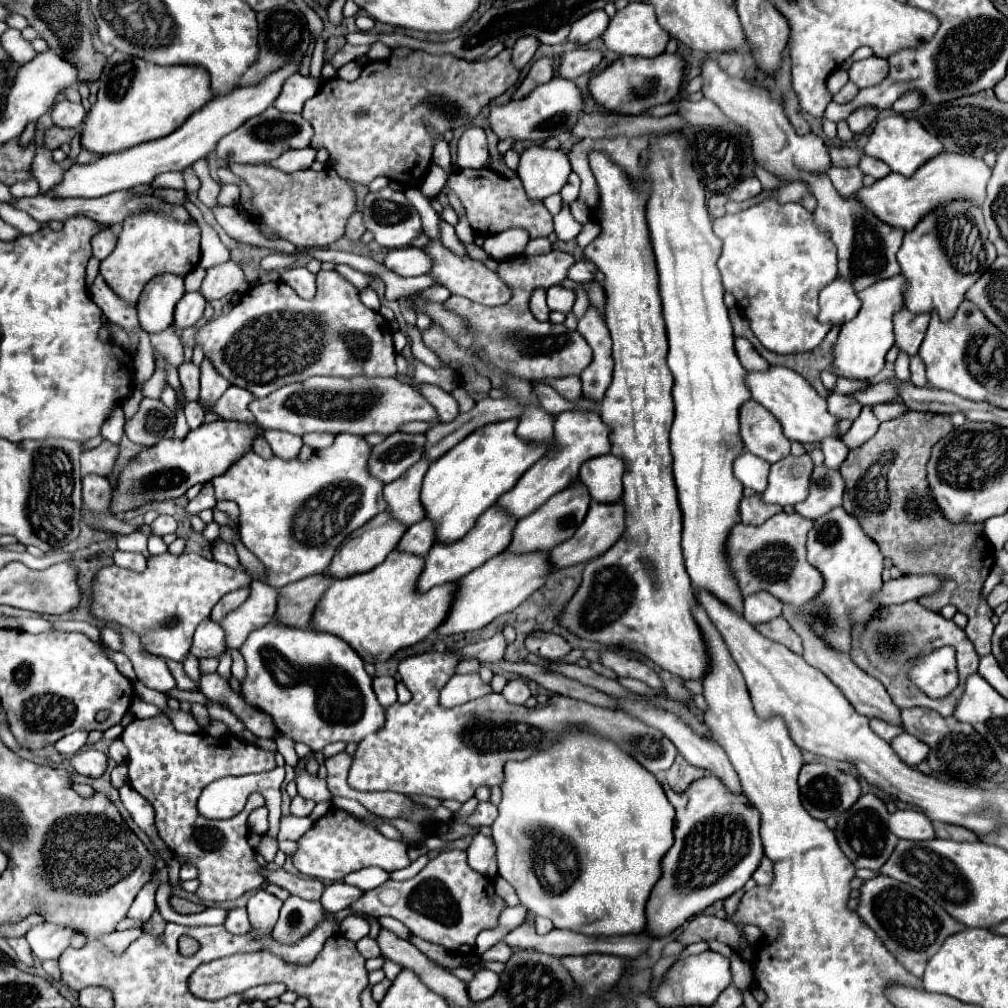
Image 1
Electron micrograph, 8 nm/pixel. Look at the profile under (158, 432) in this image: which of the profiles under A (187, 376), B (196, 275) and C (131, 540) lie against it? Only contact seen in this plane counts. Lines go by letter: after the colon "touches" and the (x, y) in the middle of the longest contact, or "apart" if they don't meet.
A: apart
B: apart
C: apart

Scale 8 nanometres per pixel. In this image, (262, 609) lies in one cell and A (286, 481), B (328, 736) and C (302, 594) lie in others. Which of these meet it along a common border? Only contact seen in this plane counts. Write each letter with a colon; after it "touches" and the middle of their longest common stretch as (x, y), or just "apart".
A: touches (270, 585)
B: touches (254, 631)
C: touches (276, 603)

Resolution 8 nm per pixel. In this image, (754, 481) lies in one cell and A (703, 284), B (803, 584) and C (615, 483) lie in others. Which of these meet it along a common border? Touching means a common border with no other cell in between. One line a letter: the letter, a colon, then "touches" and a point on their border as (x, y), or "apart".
A: touches (733, 472)
B: apart
C: apart

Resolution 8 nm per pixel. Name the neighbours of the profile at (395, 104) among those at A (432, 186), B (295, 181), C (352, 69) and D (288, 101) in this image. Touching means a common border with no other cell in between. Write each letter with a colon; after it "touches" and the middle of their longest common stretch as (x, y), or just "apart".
A: touches (424, 175)
B: touches (340, 175)
C: touches (354, 79)
D: touches (311, 97)

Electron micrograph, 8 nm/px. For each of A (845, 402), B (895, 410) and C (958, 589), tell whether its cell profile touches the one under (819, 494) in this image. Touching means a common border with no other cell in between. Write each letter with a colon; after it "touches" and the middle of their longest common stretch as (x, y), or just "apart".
A: apart
B: apart
C: touches (844, 487)

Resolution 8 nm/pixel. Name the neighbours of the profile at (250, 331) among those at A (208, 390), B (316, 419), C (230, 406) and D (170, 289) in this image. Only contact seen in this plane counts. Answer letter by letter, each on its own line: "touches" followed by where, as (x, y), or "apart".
A: touches (217, 370)
B: touches (326, 375)
C: touches (245, 389)
D: apart

